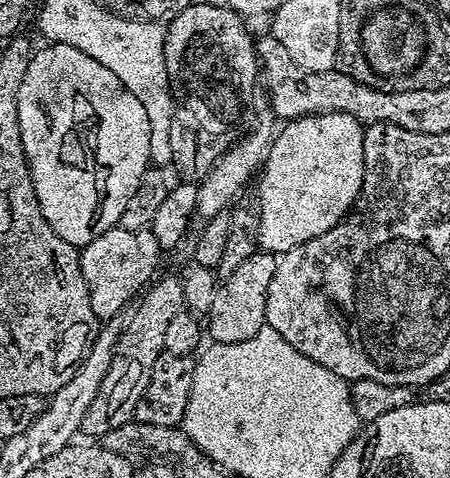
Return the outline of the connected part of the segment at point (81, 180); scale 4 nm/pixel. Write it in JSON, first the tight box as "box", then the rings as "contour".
{"box":[17,42,151,248],"contour":[[[66,42],[45,44],[42,50],[38,49],[34,53],[27,68],[27,76],[21,85],[17,103],[19,104],[19,124],[21,125],[23,148],[29,158],[29,171],[33,177],[41,210],[44,212],[46,220],[57,229],[61,238],[66,238],[78,248],[86,246],[91,240],[95,240],[95,236],[112,230],[120,223],[123,212],[127,208],[127,200],[131,200],[133,188],[139,184],[142,170],[149,169],[151,165],[149,153],[151,136],[149,135],[149,117],[145,111],[145,105],[138,100],[134,91],[122,84],[115,76],[115,72],[108,70],[99,60],[92,58],[87,52],[74,46],[68,46]]]}

